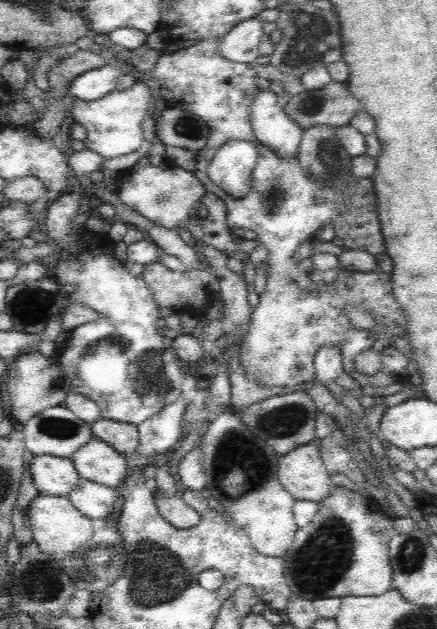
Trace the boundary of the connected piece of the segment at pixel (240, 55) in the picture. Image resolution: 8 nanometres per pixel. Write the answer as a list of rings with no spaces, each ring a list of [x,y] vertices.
[[[252,17],[240,21],[220,39],[217,51],[233,63],[250,64],[258,58],[258,43],[263,35],[265,22]]]

